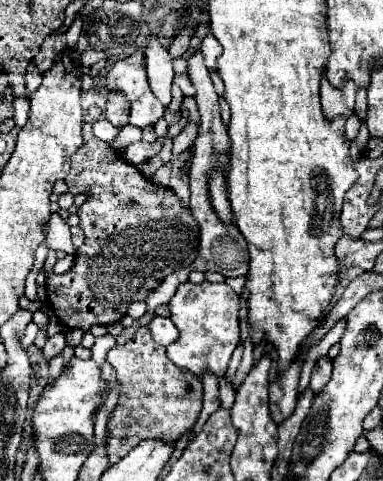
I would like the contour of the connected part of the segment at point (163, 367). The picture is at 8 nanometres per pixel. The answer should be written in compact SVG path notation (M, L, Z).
M139 328L135 338L131 338L127 344L116 345L107 354L107 362L115 368L117 380L119 380L119 402L111 412L111 418L107 422L107 458L109 464L117 464L135 444L141 440L165 440L165 442L175 442L183 434L187 434L199 412L201 412L201 402L203 402L203 384L201 380L186 370L179 370L175 364L169 362L165 348L161 344L155 344L149 336L147 328Z

